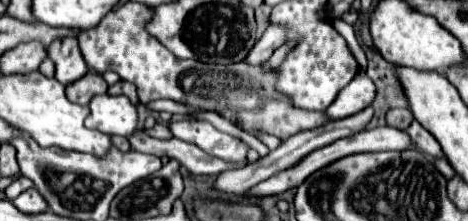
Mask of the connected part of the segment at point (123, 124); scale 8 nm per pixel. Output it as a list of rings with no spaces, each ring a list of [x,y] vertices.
[[[99,94],[89,102],[89,116],[85,126],[109,136],[129,136],[137,128],[137,110],[125,96]]]

